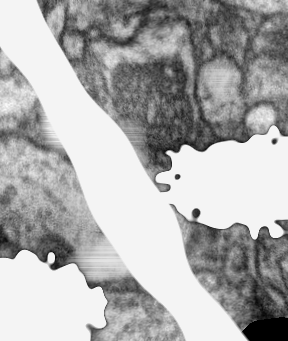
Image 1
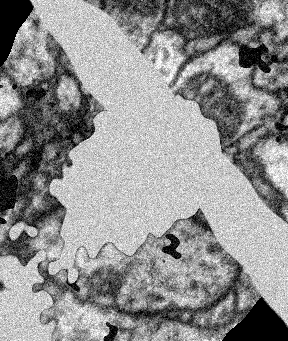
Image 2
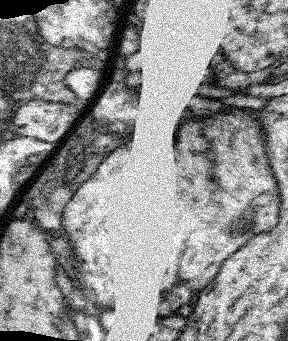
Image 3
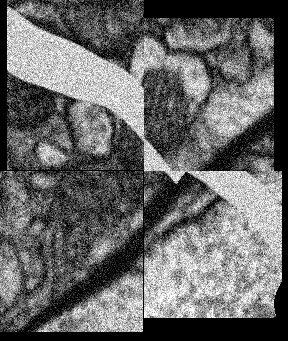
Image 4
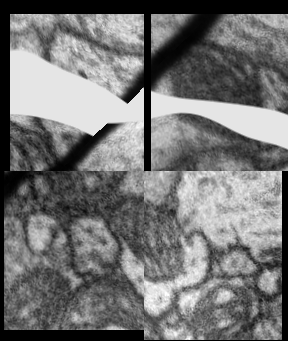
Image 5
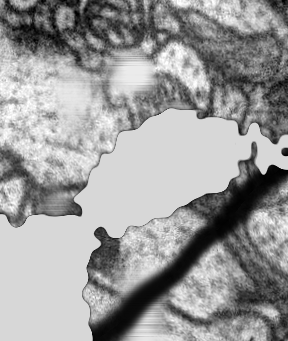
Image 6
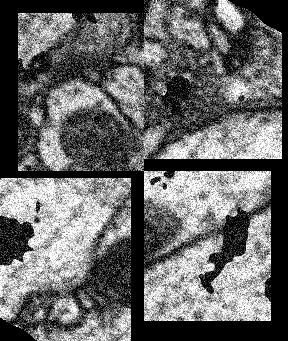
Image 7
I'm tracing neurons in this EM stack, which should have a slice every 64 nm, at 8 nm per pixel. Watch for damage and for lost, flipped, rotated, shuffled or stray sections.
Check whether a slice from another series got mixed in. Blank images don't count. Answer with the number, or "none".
none

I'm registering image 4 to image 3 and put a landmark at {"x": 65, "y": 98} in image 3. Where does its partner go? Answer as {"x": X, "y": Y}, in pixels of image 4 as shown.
{"x": 66, "y": 142}

